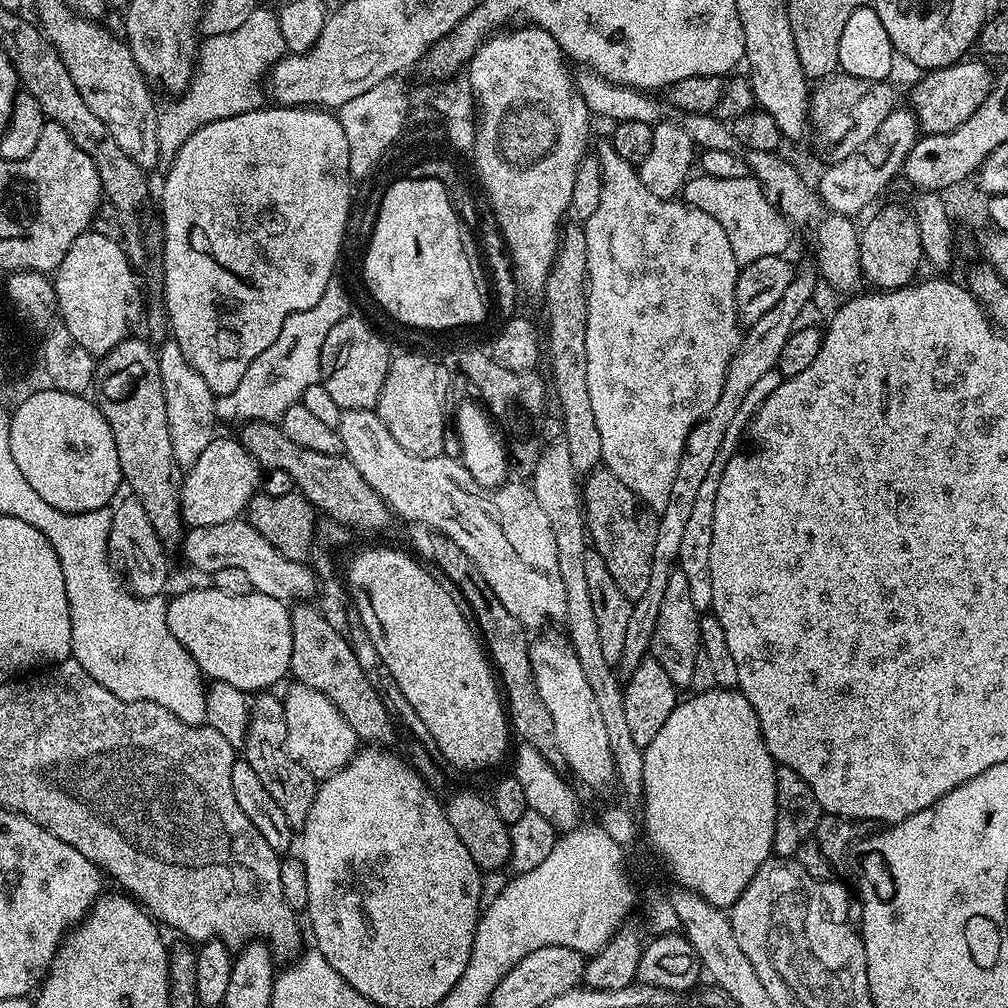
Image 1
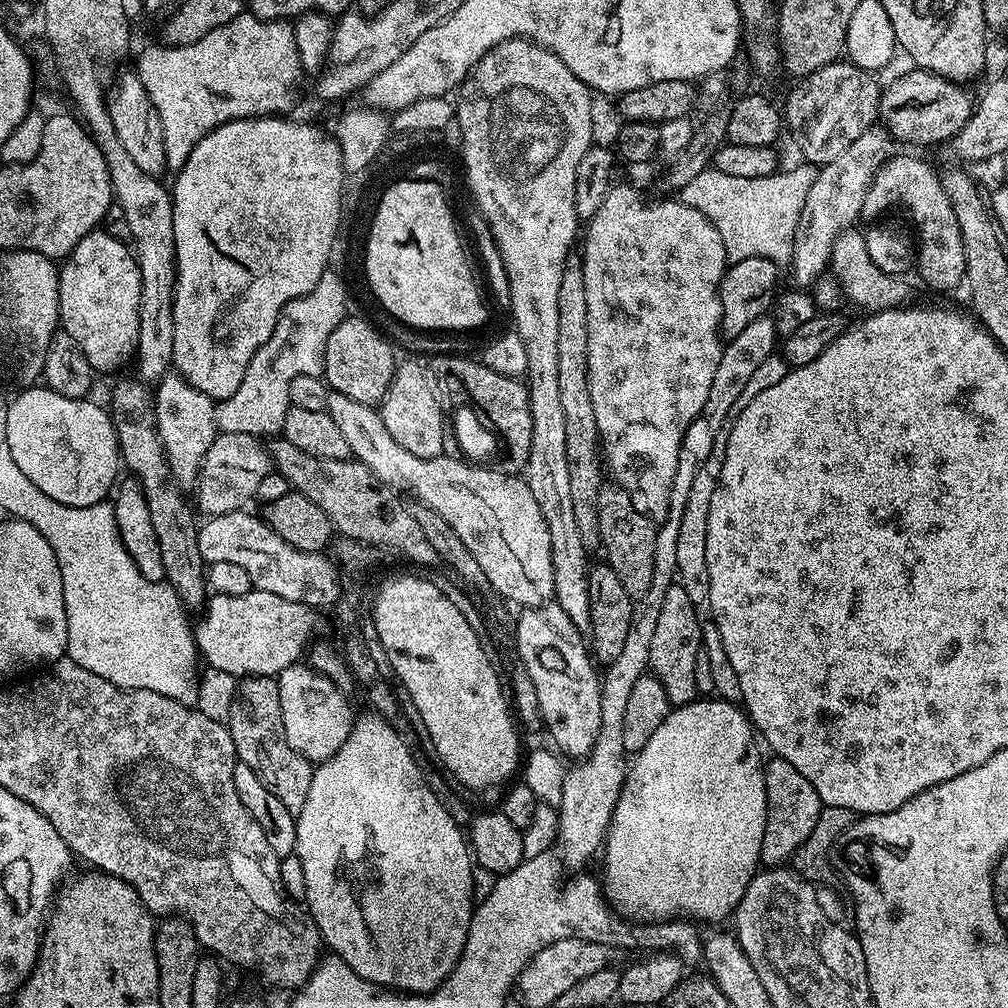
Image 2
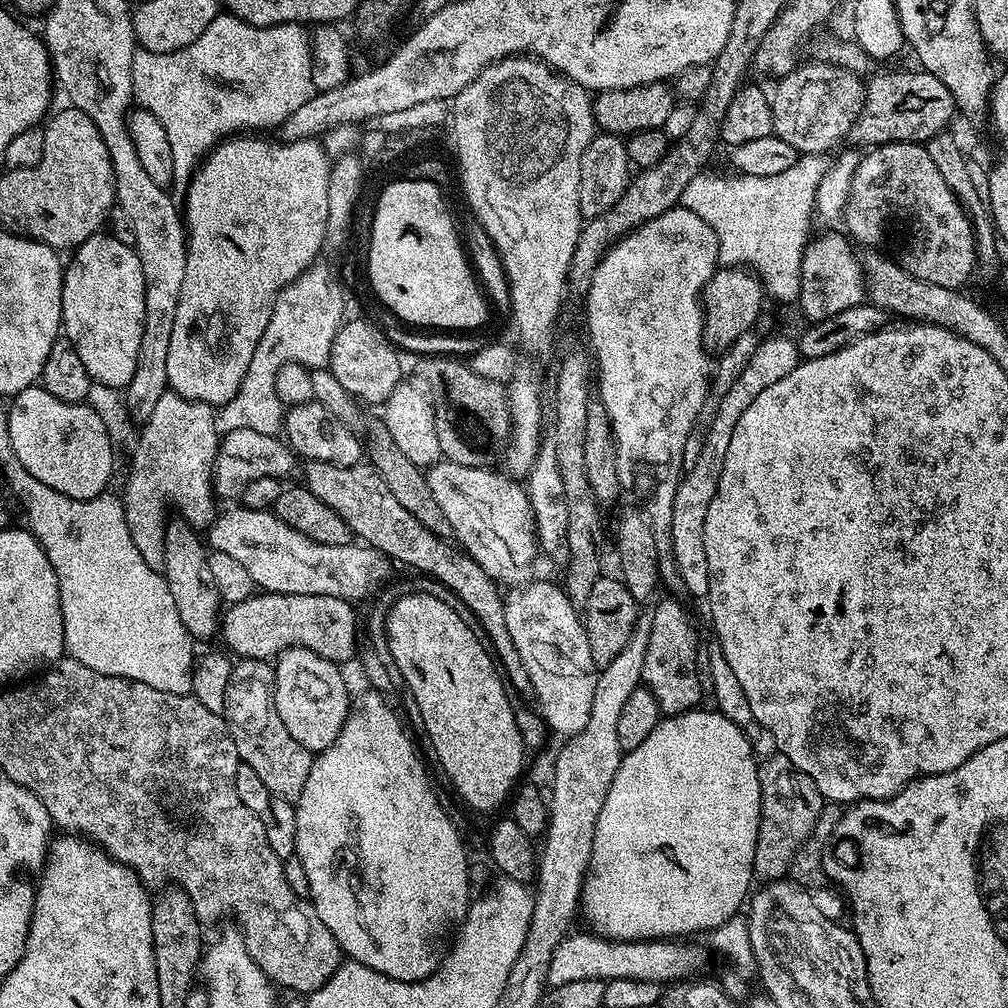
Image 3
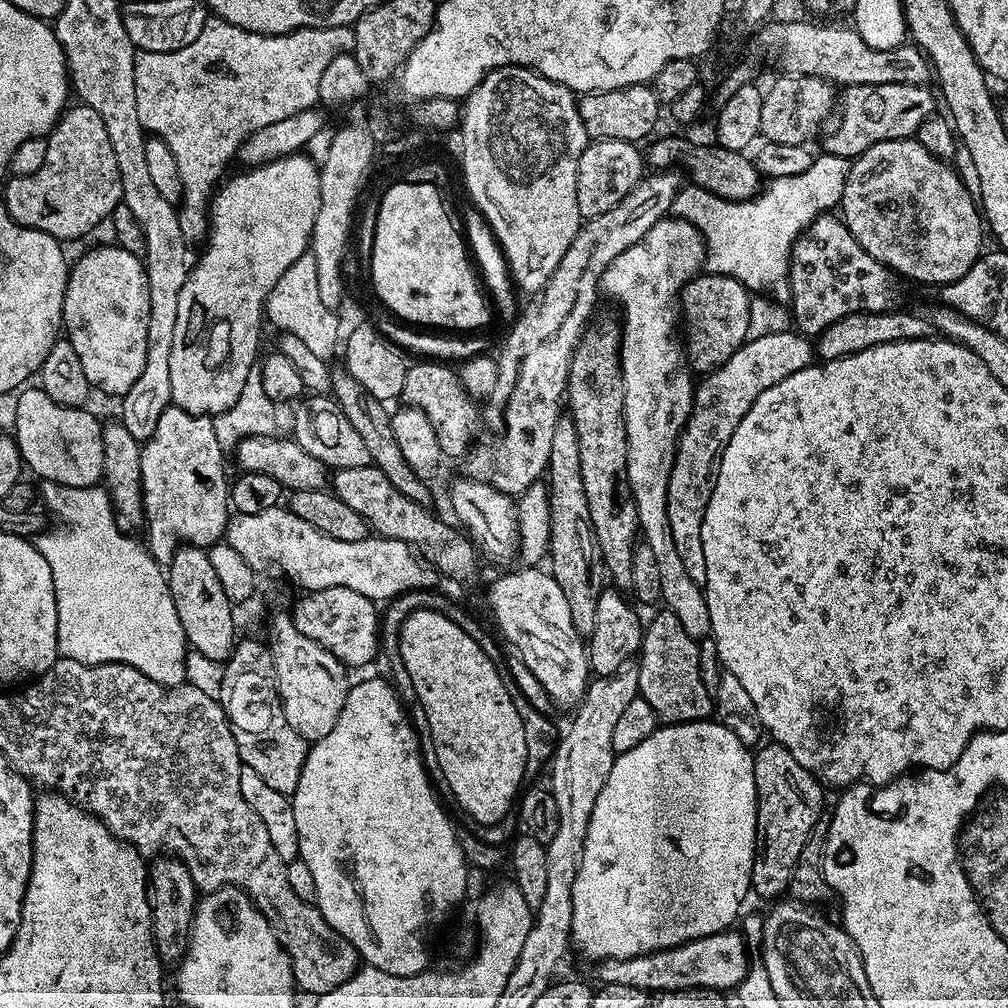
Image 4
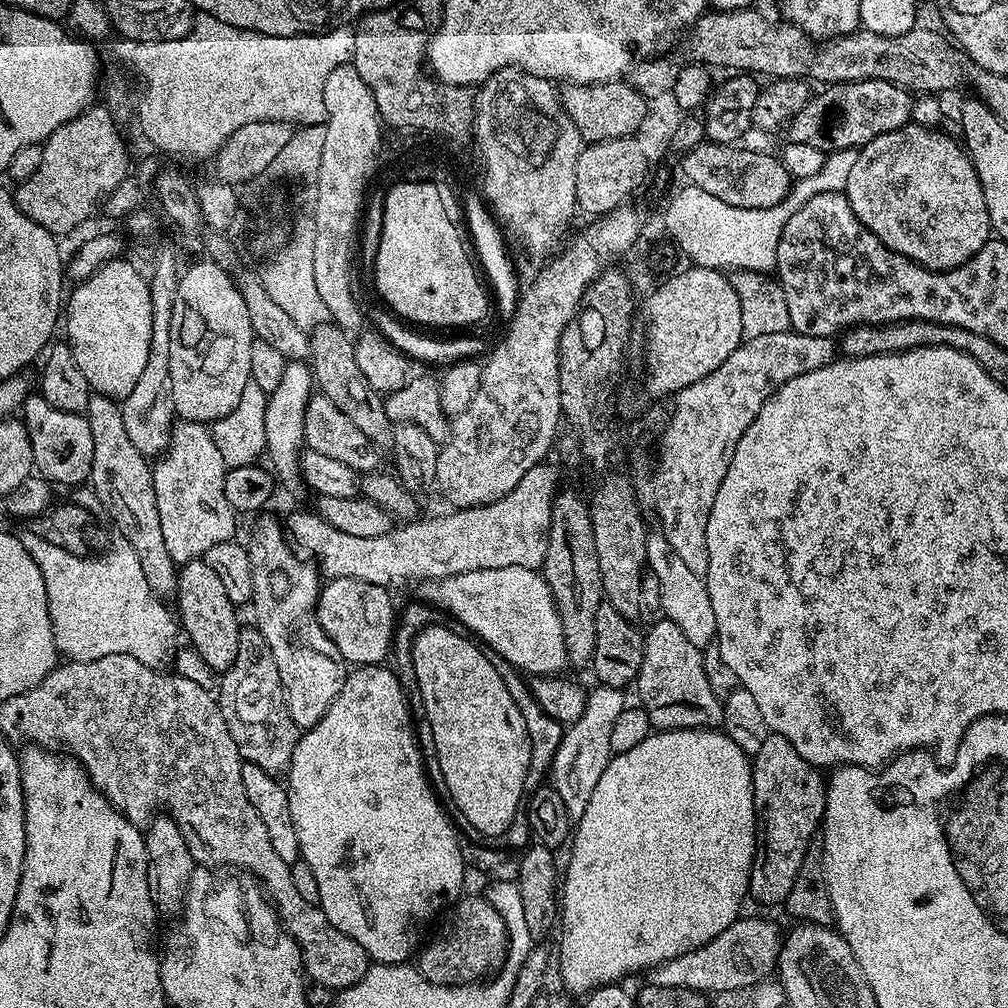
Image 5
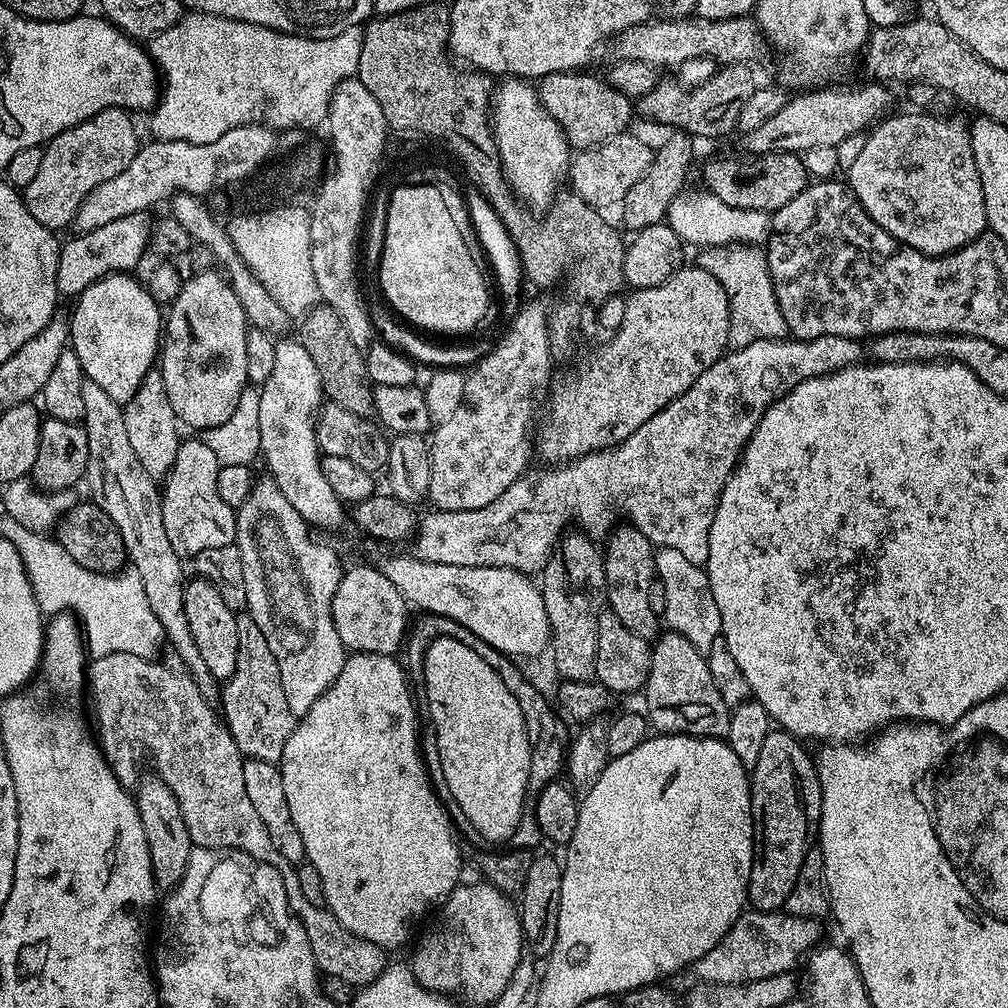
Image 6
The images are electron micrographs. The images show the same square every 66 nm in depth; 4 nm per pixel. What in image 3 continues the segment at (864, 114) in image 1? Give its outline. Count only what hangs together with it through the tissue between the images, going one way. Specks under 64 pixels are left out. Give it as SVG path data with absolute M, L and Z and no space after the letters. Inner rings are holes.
M804 62L790 74L779 77L775 84L776 89L770 92L772 130L782 142L790 142L796 153L822 156L831 153L831 148L839 149L839 144L849 139L864 108L866 84L857 73L836 64Z

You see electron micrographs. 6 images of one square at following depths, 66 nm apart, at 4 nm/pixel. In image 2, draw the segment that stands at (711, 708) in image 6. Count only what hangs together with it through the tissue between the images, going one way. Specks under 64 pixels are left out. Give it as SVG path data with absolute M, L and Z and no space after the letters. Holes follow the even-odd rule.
M673 582L670 590L666 590L662 610L659 611L648 662L651 675L656 676L658 682L662 682L662 690L666 690L666 698L672 706L691 704L698 696L694 682L694 666L697 654L702 651L702 620L701 617L696 617L696 612L698 606L690 598L690 594L686 594L686 590L678 582Z

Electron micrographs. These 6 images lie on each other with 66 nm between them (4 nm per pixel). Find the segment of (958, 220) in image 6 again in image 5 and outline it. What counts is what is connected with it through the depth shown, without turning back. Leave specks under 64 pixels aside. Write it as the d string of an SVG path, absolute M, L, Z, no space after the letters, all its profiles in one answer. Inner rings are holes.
M907 123L903 124L898 130L890 130L878 138L874 138L869 144L864 145L856 154L856 161L850 170L850 178L846 178L846 186L843 191L848 197L850 206L862 226L875 234L878 239L890 250L910 258L915 264L921 264L923 268L928 268L932 272L945 272L951 268L962 266L966 261L972 260L982 246L986 246L990 237L993 235L990 214L986 210L986 198L982 190L982 182L972 165L972 159L968 156L967 151L962 147L959 139L951 140L948 136L943 136L940 130L924 128L920 124Z

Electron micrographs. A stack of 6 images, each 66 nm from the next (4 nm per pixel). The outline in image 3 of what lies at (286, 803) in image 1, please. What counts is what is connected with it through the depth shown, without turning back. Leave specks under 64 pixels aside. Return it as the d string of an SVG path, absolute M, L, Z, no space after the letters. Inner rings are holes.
M237 659L232 666L230 682L226 682L226 702L224 703L223 717L228 721L228 729L234 738L234 746L240 755L240 763L250 766L262 782L278 798L296 801L302 794L302 786L306 786L306 777L310 775L313 753L306 750L294 738L290 738L290 730L282 726L282 718L278 718L278 706L274 702L274 690L276 689L276 669L266 660Z

